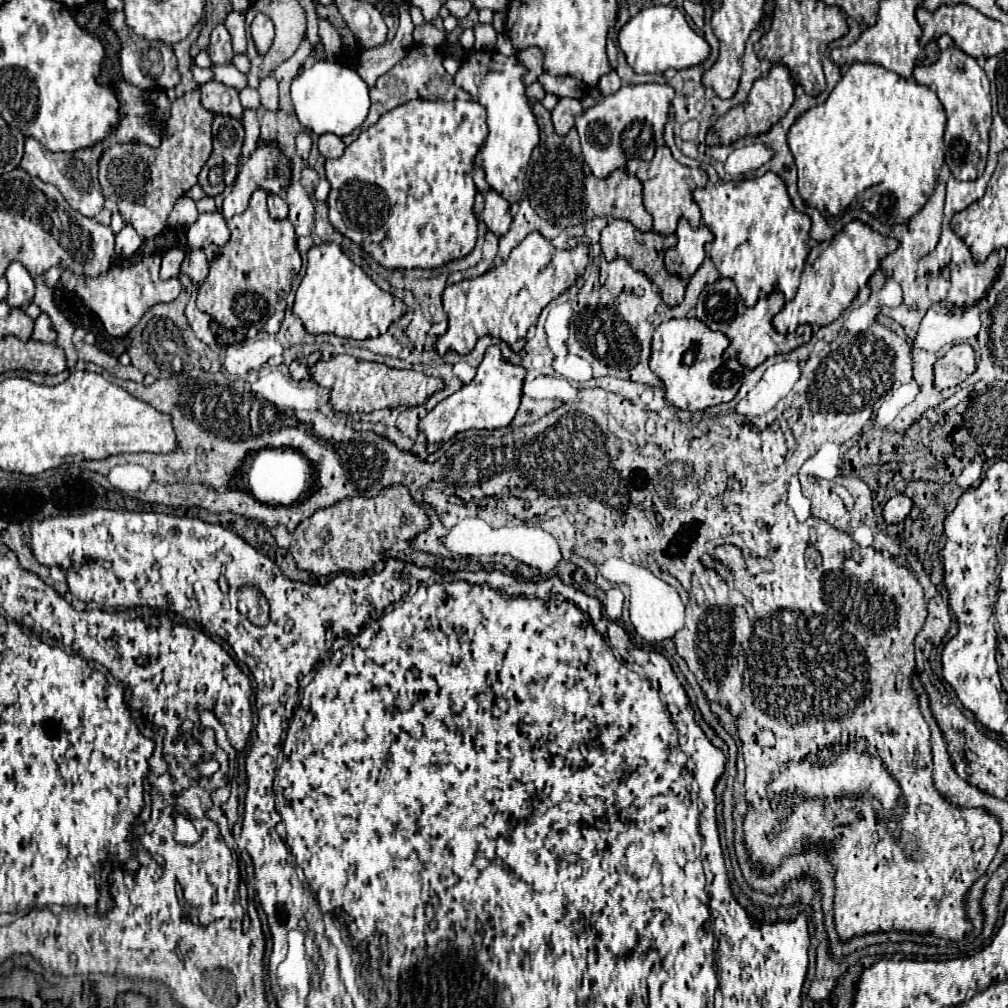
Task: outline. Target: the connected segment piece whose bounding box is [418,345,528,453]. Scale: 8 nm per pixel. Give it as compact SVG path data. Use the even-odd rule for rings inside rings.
M492 345L486 349L484 361L478 367L476 377L464 385L460 391L454 395L446 397L440 401L422 421L420 421L420 431L426 433L428 439L428 451L434 453L438 451L448 439L452 439L456 433L466 431L466 429L500 429L508 427L520 407L522 399L522 387L524 387L524 377L526 369L522 365L514 365L506 359L502 359L502 351L498 345Z

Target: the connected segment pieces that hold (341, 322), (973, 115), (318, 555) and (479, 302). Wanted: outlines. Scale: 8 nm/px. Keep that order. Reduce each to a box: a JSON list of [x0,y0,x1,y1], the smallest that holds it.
[[294,243,409,339],[914,35,992,181],[290,485,430,575],[436,233,588,355]]

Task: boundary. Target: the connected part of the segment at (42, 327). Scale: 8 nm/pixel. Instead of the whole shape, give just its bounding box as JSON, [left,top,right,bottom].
[32,313,56,343]

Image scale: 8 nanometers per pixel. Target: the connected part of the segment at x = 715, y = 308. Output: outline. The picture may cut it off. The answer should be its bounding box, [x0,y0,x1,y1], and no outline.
[696,279,794,369]

